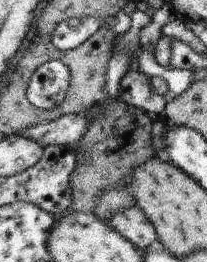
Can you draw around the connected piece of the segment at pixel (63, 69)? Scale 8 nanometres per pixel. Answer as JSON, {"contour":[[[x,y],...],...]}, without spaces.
{"contour":[[[59,59],[49,60],[31,77],[27,99],[41,111],[55,109],[63,103],[70,79],[69,68],[65,63]]]}

